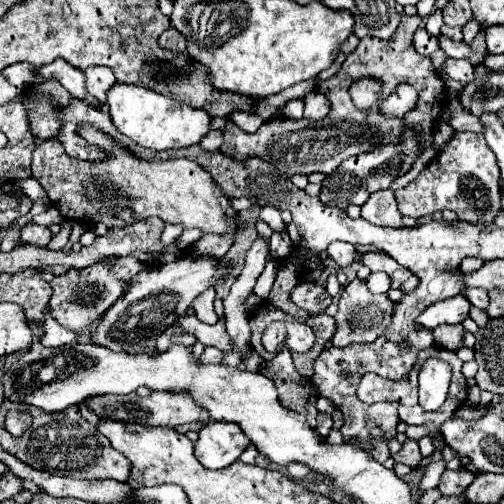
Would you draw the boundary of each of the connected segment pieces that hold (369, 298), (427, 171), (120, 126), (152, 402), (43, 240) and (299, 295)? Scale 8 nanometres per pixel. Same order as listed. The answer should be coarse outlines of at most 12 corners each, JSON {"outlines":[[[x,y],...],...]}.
{"outlines":[[[354,279],[342,289],[334,347],[370,343],[394,303]],[[454,133],[396,191],[408,217],[494,223],[500,171],[482,133]],[[114,83],[108,111],[140,147],[196,145],[210,115],[148,91]],[[96,395],[84,405],[106,421],[146,427],[208,423],[190,395]],[[28,223],[20,239],[44,247],[52,233],[48,227]],[[300,281],[292,299],[310,317],[324,315],[332,303],[322,285]]]}

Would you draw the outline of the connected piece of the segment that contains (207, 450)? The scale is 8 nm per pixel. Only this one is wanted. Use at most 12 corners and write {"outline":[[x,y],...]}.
{"outline":[[236,423],[200,431],[194,453],[206,469],[238,461],[250,439]]}

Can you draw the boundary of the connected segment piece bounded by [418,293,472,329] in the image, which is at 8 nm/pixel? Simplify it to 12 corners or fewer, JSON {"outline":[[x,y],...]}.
{"outline":[[462,293],[434,303],[418,325],[434,329],[462,323],[472,303]]}

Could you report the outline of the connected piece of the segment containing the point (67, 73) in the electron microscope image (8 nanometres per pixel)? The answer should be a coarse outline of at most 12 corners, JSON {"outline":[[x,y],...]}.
{"outline":[[64,59],[36,69],[38,81],[58,81],[72,97],[96,107],[86,77]]}

